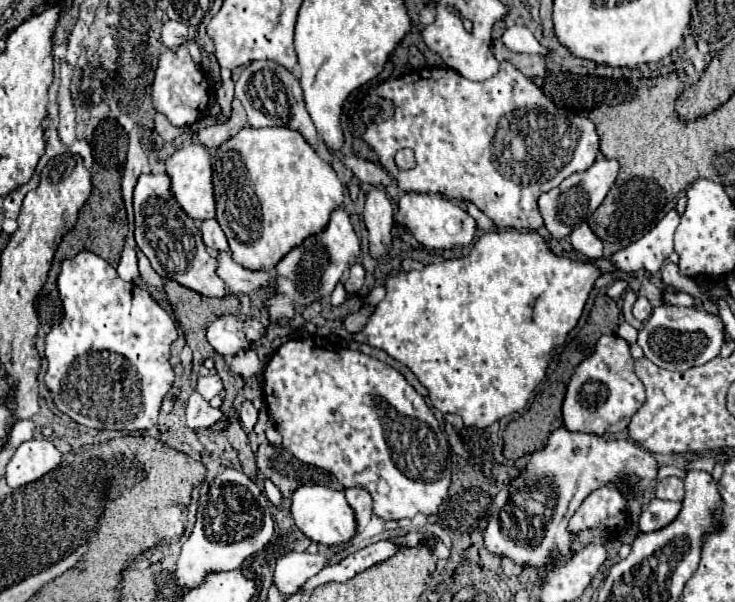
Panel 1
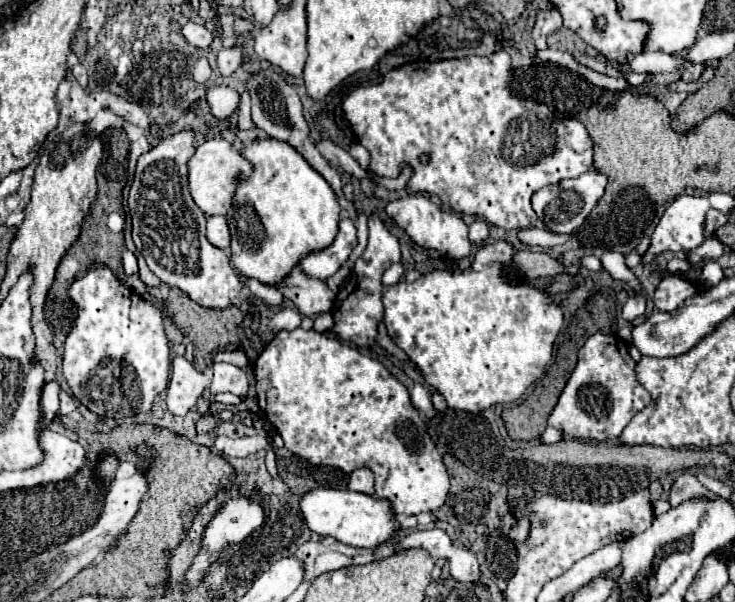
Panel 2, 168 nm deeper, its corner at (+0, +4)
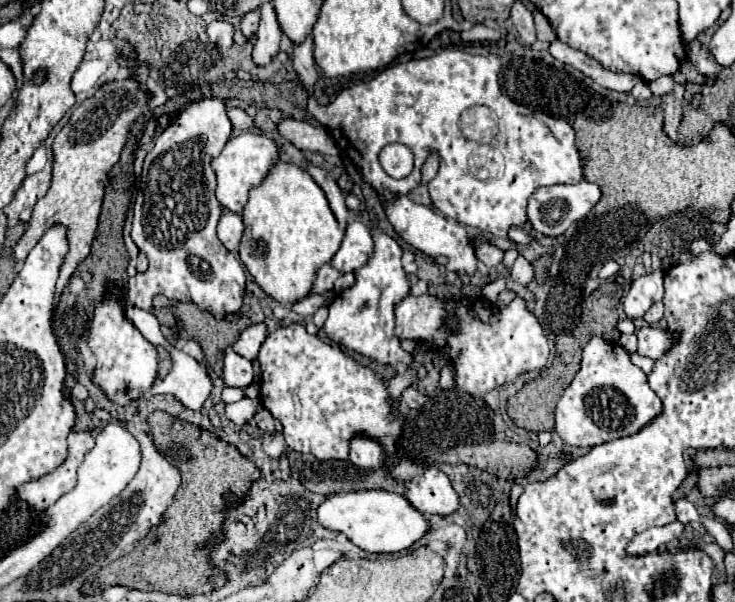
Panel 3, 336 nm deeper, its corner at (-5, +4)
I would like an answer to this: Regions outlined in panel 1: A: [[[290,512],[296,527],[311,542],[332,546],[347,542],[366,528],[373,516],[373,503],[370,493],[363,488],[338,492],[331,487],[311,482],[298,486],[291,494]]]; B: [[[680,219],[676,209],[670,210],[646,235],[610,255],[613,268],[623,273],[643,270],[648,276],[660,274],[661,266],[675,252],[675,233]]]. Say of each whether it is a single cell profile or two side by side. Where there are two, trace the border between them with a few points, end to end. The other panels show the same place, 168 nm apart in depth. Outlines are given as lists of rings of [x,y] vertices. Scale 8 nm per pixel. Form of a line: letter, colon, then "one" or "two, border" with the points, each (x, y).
A: two, border (345, 492), (344, 497), (353, 512), (355, 534)
B: one

